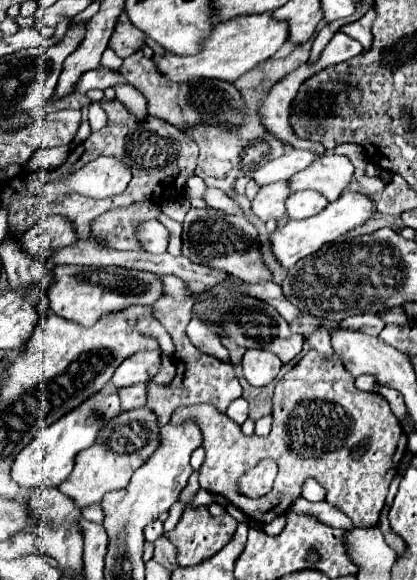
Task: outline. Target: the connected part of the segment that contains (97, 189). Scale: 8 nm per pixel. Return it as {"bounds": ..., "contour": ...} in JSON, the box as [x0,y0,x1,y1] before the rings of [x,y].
{"bounds":[44,157,132,203],"contour":[[[98,157],[90,161],[86,167],[72,173],[68,179],[48,183],[44,187],[44,195],[52,203],[60,201],[60,197],[64,197],[64,193],[70,191],[94,199],[112,197],[112,195],[120,195],[128,187],[130,179],[132,173],[126,163],[122,163],[116,157]]]}

